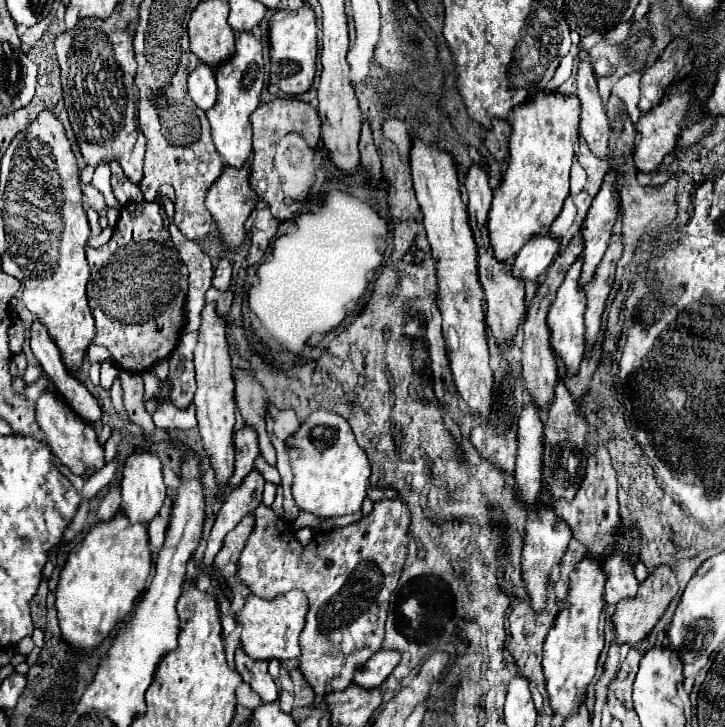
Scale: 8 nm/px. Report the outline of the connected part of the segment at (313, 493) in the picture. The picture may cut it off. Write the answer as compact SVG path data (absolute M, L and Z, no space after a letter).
M315 409L301 423L301 427L285 441L285 445L287 445L291 469L293 469L291 493L293 493L293 499L299 507L299 511L307 511L307 513L313 513L315 517L325 519L325 517L357 513L361 509L361 503L363 503L363 499L367 495L367 487L369 487L371 467L369 467L365 451L355 443L349 423L341 415L337 415L333 411L325 411L325 409Z

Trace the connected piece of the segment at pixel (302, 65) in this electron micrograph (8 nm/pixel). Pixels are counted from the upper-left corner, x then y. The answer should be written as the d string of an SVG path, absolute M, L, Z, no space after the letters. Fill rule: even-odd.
M309 5L297 11L279 9L269 19L269 57L271 57L271 83L275 83L287 95L301 95L309 91L315 77L317 61L317 25L315 13Z

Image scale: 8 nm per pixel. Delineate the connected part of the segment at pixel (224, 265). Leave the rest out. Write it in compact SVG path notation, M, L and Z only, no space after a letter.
M227 257L219 259L217 267L215 267L215 275L213 275L213 287L227 291L231 285L231 263Z

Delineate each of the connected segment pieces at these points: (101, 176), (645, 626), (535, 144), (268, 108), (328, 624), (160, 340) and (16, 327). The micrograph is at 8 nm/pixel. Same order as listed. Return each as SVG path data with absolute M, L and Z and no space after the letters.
M101 163L101 165L95 169L95 175L93 175L91 185L93 185L95 189L99 189L99 191L101 191L101 195L105 197L106 205L109 208L121 208L122 205L117 201L112 192L110 180L110 166L107 165L107 163Z
M657 567L647 581L643 581L639 585L639 593L635 599L625 599L623 603L615 605L615 613L611 615L611 621L615 625L615 643L617 645L635 645L639 641L643 641L651 629L657 625L657 621L663 617L665 609L669 607L669 603L673 601L673 597L677 595L677 579L671 571L671 567Z
M539 91L535 95L535 105L537 107L529 107L527 101L513 109L509 167L499 187L493 189L493 205L487 223L495 257L509 261L509 257L521 249L513 263L513 271L521 279L531 281L539 279L559 253L559 239L547 231L569 195L569 169L575 155L573 143L577 141L581 115L579 99L559 91Z
M277 97L265 105L259 105L253 115L251 115L251 125L253 125L253 163L251 163L251 175L249 175L249 185L251 189L257 193L259 199L263 199L271 213L275 215L275 219L279 221L287 221L293 219L299 211L299 203L287 205L283 201L283 191L281 191L281 181L279 175L273 167L273 149L277 145L277 141L289 133L299 133L309 147L317 147L319 137L321 137L321 119L317 115L317 109L313 109L309 103L303 101L295 101L295 99L285 99L285 97Z
M381 499L373 503L373 511L359 519L353 525L333 529L329 533L319 533L307 547L301 547L295 535L291 533L291 525L277 517L271 507L259 505L255 509L255 527L239 555L237 575L241 583L245 583L253 595L263 599L273 599L279 593L289 589L301 589L309 599L309 611L305 619L305 629L299 635L299 669L305 681L313 687L317 697L323 697L331 691L343 691L353 683L353 673L367 663L371 655L381 649L383 643L383 627L389 607L389 597L397 587L405 555L407 555L407 527L409 527L409 511L401 499Z
M157 201L127 203L117 219L109 243L87 249L91 279L87 299L95 319L95 343L111 351L119 369L141 373L163 361L175 349L185 325L187 267L173 247Z
M15 319L13 327L9 329L9 351L11 351L11 355L21 353L23 343L25 343L25 327L19 319Z

